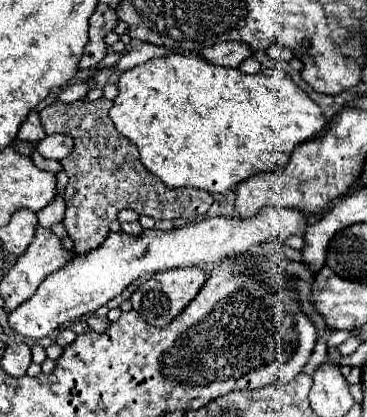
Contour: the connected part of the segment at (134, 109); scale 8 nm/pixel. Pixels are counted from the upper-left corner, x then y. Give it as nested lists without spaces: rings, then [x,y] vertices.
[[[171,53],[125,71],[109,117],[115,129],[137,145],[143,165],[167,187],[191,185],[209,193],[225,193],[253,173],[283,169],[299,143],[317,137],[327,127],[321,109],[293,83],[287,71],[263,69],[261,75],[247,75],[233,67],[205,63],[195,53]]]

